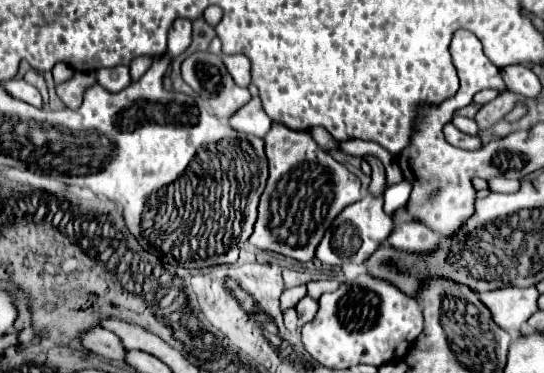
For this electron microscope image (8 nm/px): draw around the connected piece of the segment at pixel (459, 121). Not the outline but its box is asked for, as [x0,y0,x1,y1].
[453,117,477,135]

